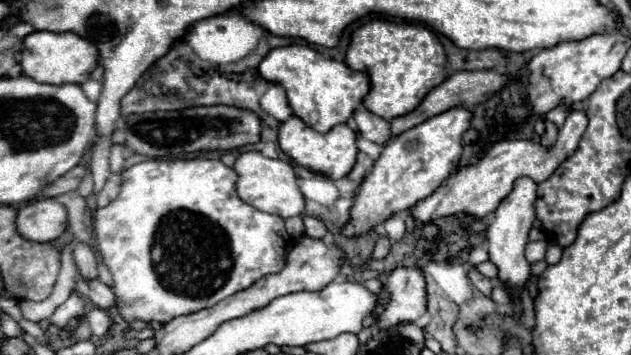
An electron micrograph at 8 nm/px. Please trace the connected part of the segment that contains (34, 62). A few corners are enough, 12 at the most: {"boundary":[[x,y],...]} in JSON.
{"boundary":[[76,33],[24,37],[22,73],[38,83],[84,83],[98,49]]}

